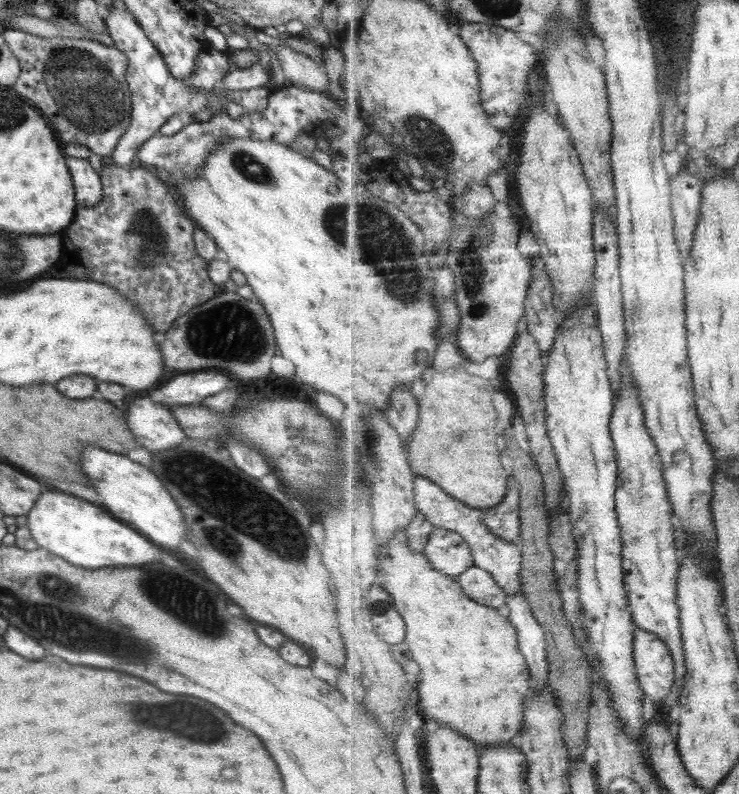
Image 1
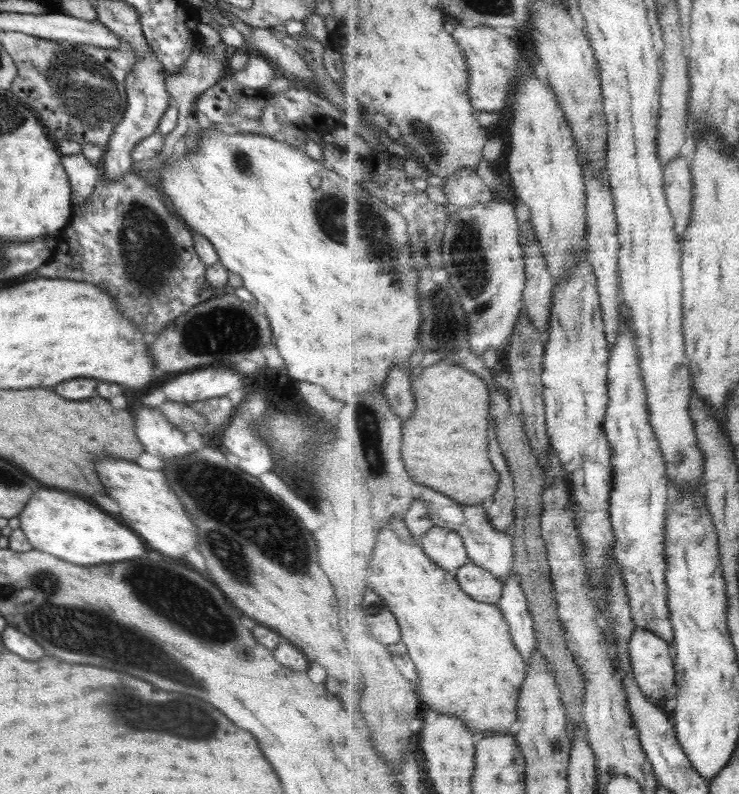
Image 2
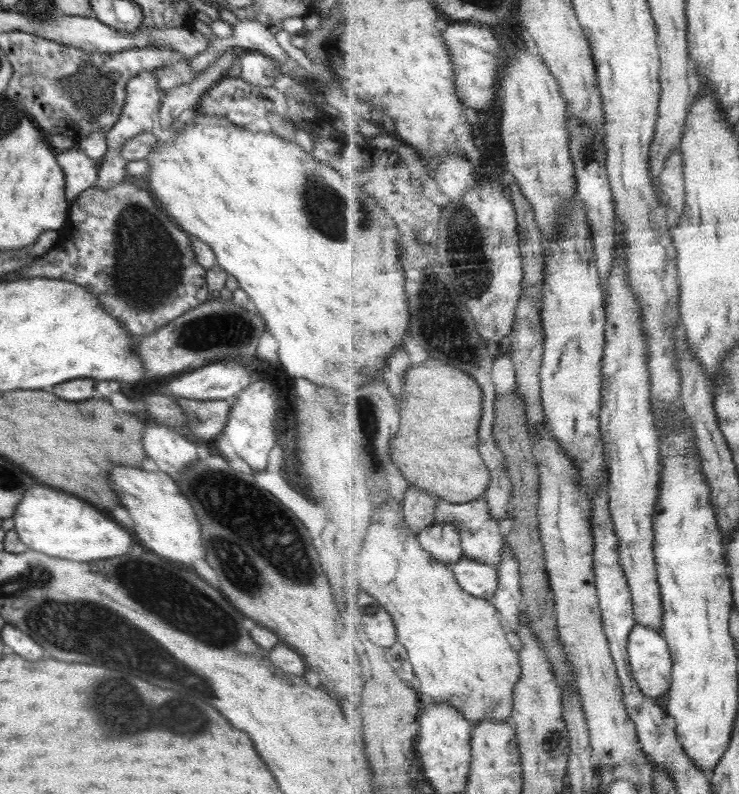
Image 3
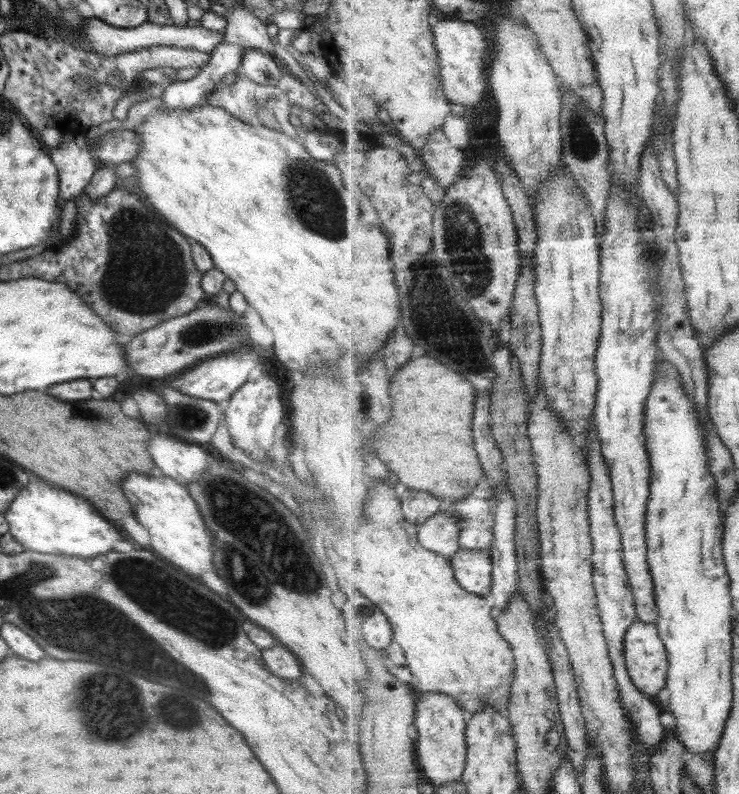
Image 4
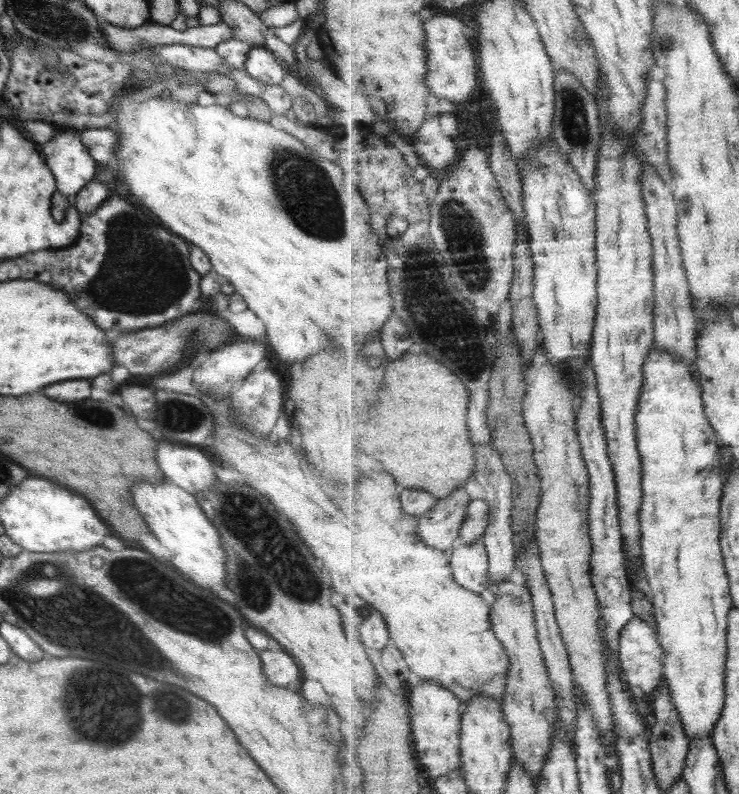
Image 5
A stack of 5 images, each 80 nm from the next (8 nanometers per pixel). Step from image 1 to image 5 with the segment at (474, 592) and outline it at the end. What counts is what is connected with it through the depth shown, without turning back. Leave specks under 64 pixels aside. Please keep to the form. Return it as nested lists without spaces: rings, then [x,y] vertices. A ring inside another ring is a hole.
[[[482,540],[474,543],[460,541],[448,555],[456,581],[461,586],[479,594],[490,588],[490,564]]]

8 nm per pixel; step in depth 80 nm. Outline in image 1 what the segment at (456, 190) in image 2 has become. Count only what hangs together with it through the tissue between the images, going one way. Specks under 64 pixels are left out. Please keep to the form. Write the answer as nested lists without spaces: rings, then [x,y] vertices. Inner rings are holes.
[[[482,184],[473,185],[459,200],[451,197],[449,202],[456,211],[464,213],[468,220],[485,220],[487,215],[494,213],[497,204],[493,192]]]

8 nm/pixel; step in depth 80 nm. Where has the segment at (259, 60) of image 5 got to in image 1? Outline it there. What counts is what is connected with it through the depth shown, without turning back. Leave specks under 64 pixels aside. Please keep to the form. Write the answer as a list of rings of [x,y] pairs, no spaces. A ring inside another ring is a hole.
[[[263,58],[255,61],[248,68],[234,68],[222,78],[221,82],[229,91],[245,91],[263,87],[269,80],[271,80],[271,74],[269,70],[265,69]]]

